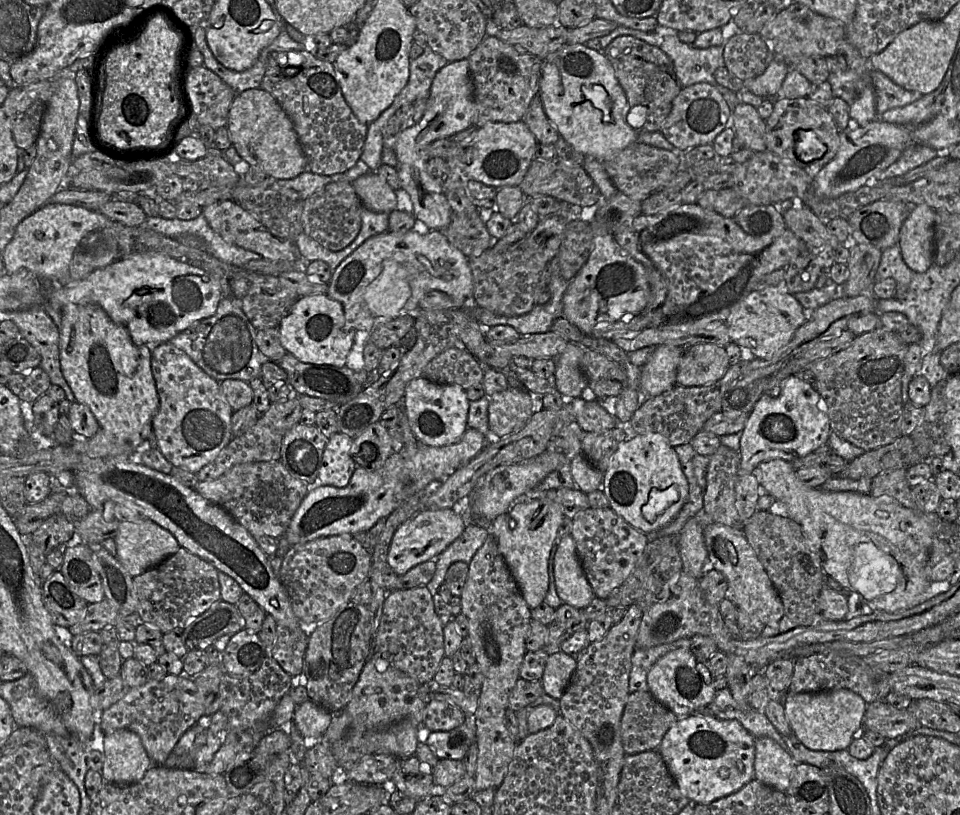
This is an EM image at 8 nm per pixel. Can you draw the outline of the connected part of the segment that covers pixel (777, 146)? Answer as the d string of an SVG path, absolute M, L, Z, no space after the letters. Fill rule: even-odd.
M808 97L801 98L774 98L774 109L765 121L765 142L767 150L784 160L795 163L801 168L805 168L810 175L816 174L824 165L836 155L840 144L840 132L832 115L826 107L810 100ZM799 130L813 130L818 138L826 145L827 151L824 156L815 162L804 164L797 162L795 154L795 134Z

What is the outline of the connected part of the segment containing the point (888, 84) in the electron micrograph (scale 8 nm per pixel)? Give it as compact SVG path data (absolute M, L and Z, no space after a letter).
M873 68L870 69L869 80L875 92L876 112L879 117L887 110L916 101L922 95L896 84L884 73Z

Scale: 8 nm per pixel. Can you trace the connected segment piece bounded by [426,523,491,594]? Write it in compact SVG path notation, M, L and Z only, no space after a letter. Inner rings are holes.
M470 523L463 533L436 557L435 573L426 585L432 594L436 593L440 585L445 582L448 568L458 561L470 563L489 535L491 535L489 529L477 523Z

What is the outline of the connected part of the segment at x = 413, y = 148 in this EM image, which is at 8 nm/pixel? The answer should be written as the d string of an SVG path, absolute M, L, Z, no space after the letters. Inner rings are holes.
M468 59L449 62L435 75L422 120L400 132L395 143L395 153L399 177L410 196L413 215L423 221L431 230L445 229L454 214L446 193L439 183L428 173L429 146L438 139L448 138L475 126L476 105Z

